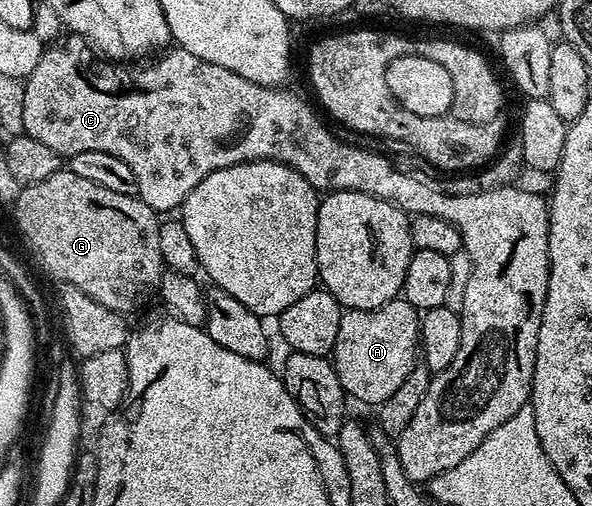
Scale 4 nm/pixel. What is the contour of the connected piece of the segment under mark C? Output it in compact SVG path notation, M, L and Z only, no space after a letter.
M68 35L68 38L61 45L50 46L49 44L43 50L34 71L31 71L24 81L25 99L23 100L22 116L24 133L40 140L64 159L73 157L74 154L82 151L106 151L110 155L118 155L118 159L122 159L122 163L126 163L126 167L130 167L130 171L134 171L136 193L140 200L146 203L146 207L155 209L160 215L171 214L168 213L171 209L179 210L190 195L190 191L194 191L194 187L198 187L198 183L202 183L202 179L206 179L206 175L210 175L214 171L222 171L226 167L234 167L247 161L277 161L286 167L297 169L302 175L302 179L306 179L306 183L310 183L317 191L323 191L325 194L337 193L338 191L362 191L366 195L374 195L378 199L390 202L391 205L396 205L403 213L434 215L438 219L446 219L446 223L450 223L460 233L462 252L470 255L470 263L472 264L470 279L466 279L466 291L462 295L462 307L458 311L462 323L462 343L458 347L458 355L454 355L454 363L450 363L450 367L446 367L442 372L433 376L422 403L418 403L418 411L414 411L414 419L410 419L406 431L402 431L402 435L395 438L398 459L402 459L402 467L406 471L406 475L410 475L412 481L417 483L431 482L438 475L450 471L450 467L458 467L458 463L462 463L462 459L466 459L466 455L470 455L470 451L474 451L478 447L478 443L482 443L484 437L490 435L490 431L494 431L494 427L502 427L502 423L506 423L506 419L510 419L519 409L523 409L529 404L532 396L534 359L538 347L538 327L542 323L542 311L546 303L548 276L550 275L548 201L541 194L522 191L518 187L482 191L481 193L471 191L460 191L460 194L447 193L442 186L435 185L432 181L423 181L422 178L415 177L414 174L407 173L404 169L396 169L395 163L390 158L383 157L382 154L375 153L372 149L363 149L360 145L339 141L324 126L325 118L319 112L316 114L298 94L287 93L287 88L250 83L250 79L242 79L242 75L238 75L234 71L226 71L226 67L218 67L218 63L198 59L198 55L190 55L190 51L179 47L169 48L152 60L147 63L117 63L97 55L84 38L75 35Z

